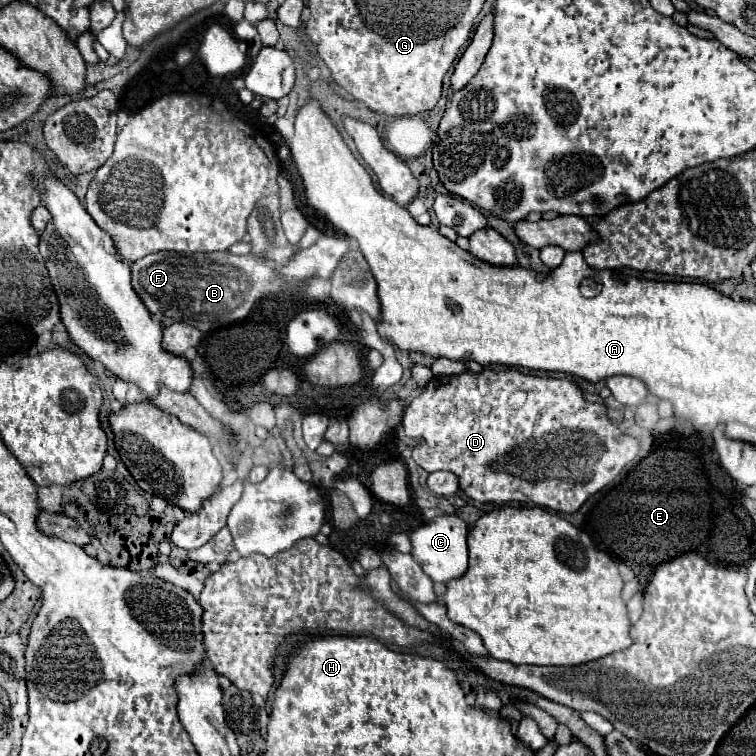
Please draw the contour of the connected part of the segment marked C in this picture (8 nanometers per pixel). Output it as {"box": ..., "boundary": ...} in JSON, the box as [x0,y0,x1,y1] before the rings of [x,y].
{"box":[409,516,469,582],"boundary":[[[439,516],[437,520],[423,524],[409,532],[413,544],[413,558],[423,566],[423,572],[433,582],[449,582],[461,578],[467,572],[467,534],[469,526],[457,516]]]}

